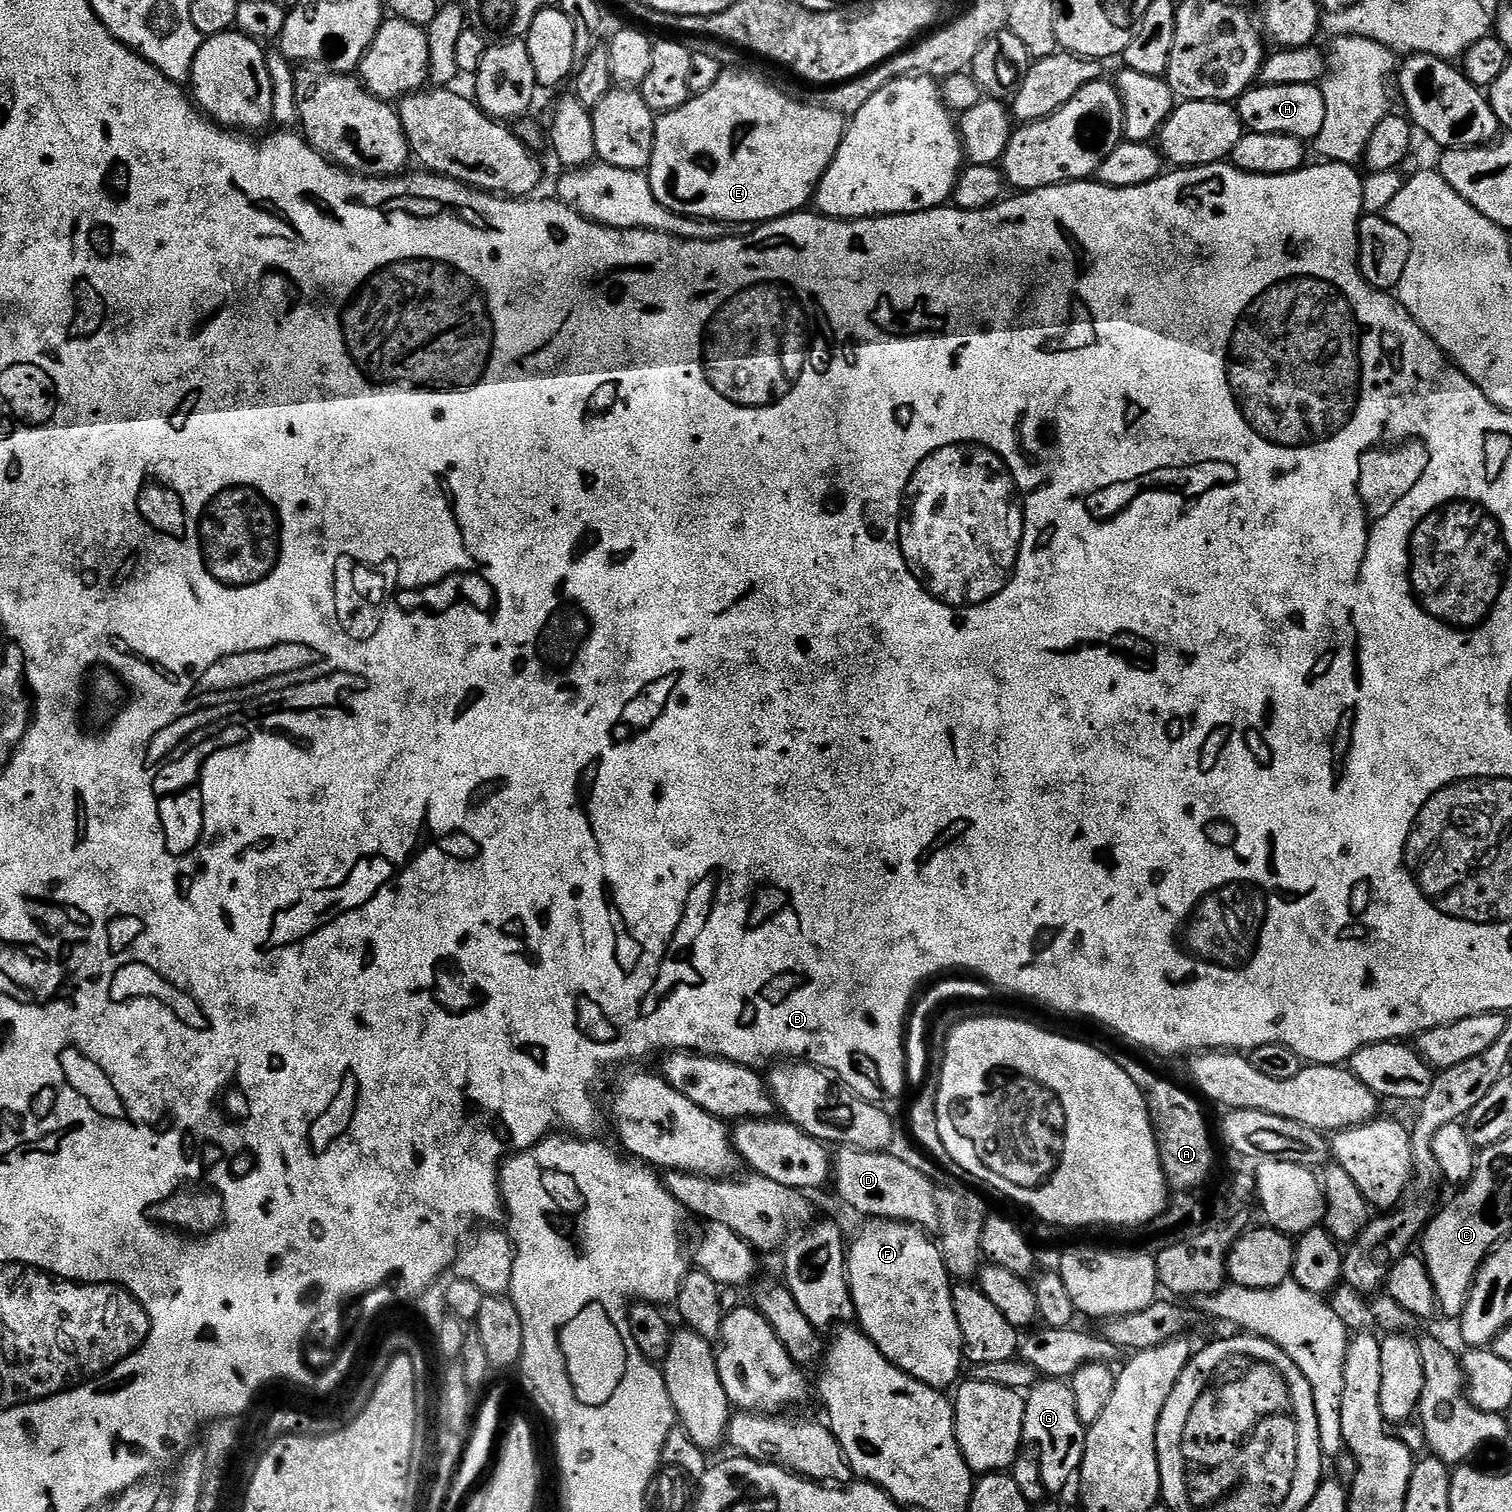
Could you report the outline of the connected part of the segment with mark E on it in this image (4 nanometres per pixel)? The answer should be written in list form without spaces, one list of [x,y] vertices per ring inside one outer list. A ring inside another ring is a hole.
[[[724,70],[704,93],[693,95],[678,110],[670,110],[656,116],[654,150],[652,151],[652,160],[646,169],[646,175],[654,190],[654,198],[658,198],[658,202],[662,202],[662,206],[680,212],[683,216],[695,216],[698,220],[746,222],[753,226],[759,226],[769,220],[791,216],[793,212],[799,212],[809,207],[810,201],[815,197],[820,179],[826,174],[830,162],[834,162],[834,158],[838,154],[838,146],[842,142],[845,131],[845,117],[839,116],[837,112],[826,110],[819,103],[803,104],[800,100],[791,100],[786,93],[779,92],[774,85],[767,84],[762,77],[755,76],[752,72],[728,72],[728,70]]]

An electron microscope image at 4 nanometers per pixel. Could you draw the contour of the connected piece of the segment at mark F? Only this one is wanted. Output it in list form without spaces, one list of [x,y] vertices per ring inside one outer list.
[[[872,1218],[865,1224],[868,1225],[861,1230],[860,1237],[853,1244],[851,1241],[846,1252],[848,1285],[859,1327],[874,1342],[874,1346],[878,1346],[880,1353],[906,1374],[918,1378],[923,1384],[929,1384],[931,1388],[951,1389],[961,1379],[960,1364],[965,1363],[964,1343],[958,1318],[954,1314],[954,1281],[944,1265],[939,1243],[933,1237],[931,1240],[928,1237],[931,1235],[925,1229],[915,1224],[904,1224],[901,1220]]]

